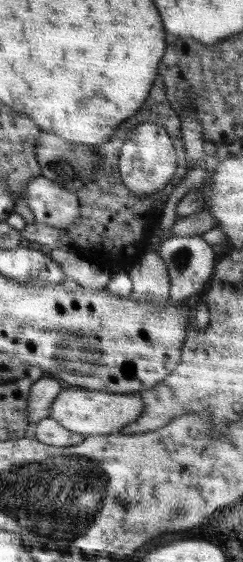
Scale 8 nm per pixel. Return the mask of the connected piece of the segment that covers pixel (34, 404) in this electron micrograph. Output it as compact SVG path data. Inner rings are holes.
M45 375L30 387L27 413L31 431L37 422L49 417L50 404L63 388L64 384L60 380Z

